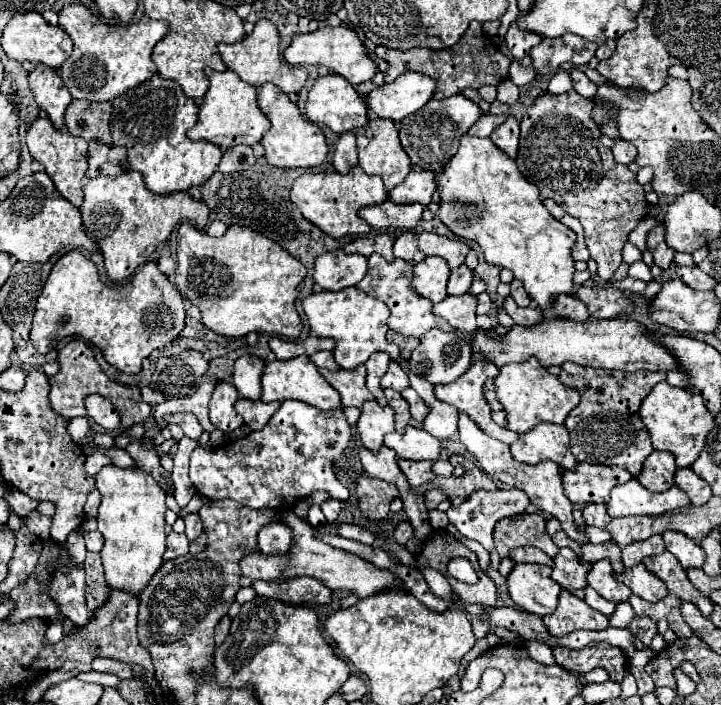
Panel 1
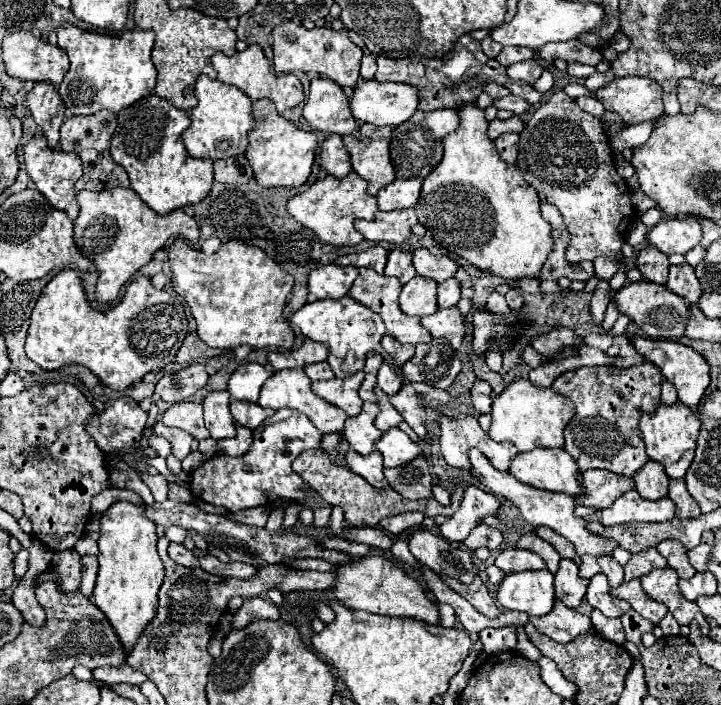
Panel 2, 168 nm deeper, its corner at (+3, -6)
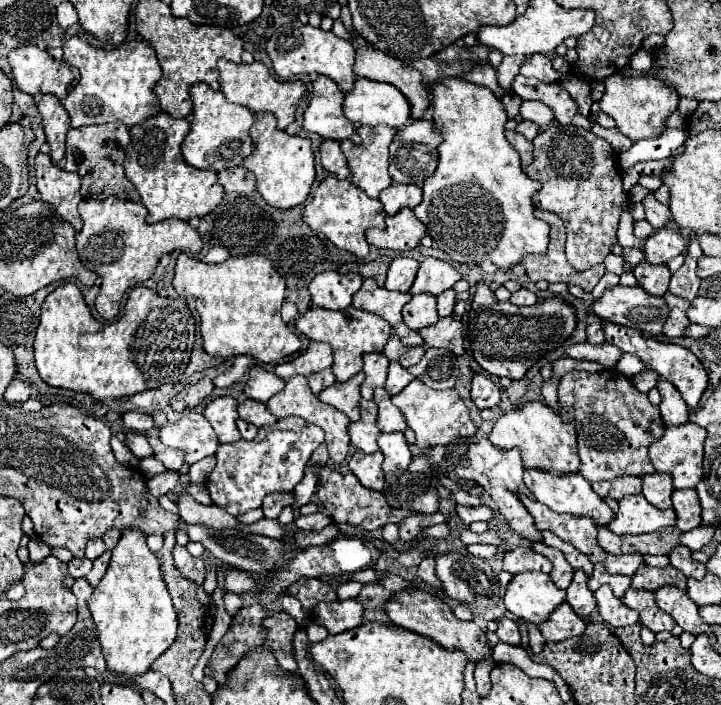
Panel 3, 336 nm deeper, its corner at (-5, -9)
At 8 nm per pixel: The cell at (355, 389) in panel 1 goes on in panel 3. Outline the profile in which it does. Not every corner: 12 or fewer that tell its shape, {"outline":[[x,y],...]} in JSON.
{"outline":[[365,375],[333,383],[319,393],[323,403],[359,419],[359,387]]}

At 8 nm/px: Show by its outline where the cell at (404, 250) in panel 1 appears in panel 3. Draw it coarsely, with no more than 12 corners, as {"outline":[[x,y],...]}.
{"outline":[[397,257],[387,271],[385,287],[407,293],[415,281],[419,261]]}

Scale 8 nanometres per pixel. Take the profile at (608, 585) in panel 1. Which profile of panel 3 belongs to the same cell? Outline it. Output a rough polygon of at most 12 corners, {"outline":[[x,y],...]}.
{"outline":[[609,585],[595,591],[599,615],[611,627],[639,623]]}

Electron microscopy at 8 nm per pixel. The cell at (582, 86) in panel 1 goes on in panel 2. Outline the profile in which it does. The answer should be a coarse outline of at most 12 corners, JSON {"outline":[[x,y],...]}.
{"outline":[[593,96],[575,98],[581,110],[601,116],[603,104]]}

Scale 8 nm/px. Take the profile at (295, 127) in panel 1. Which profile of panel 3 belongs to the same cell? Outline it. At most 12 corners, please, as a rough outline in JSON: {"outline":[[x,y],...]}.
{"outline":[[251,127],[245,167],[277,209],[303,203],[315,181],[311,141]]}

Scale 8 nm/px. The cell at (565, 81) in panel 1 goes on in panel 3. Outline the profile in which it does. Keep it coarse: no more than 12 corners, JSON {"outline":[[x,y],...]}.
{"outline":[[607,77],[599,105],[635,143],[663,135],[679,95],[655,77]]}

